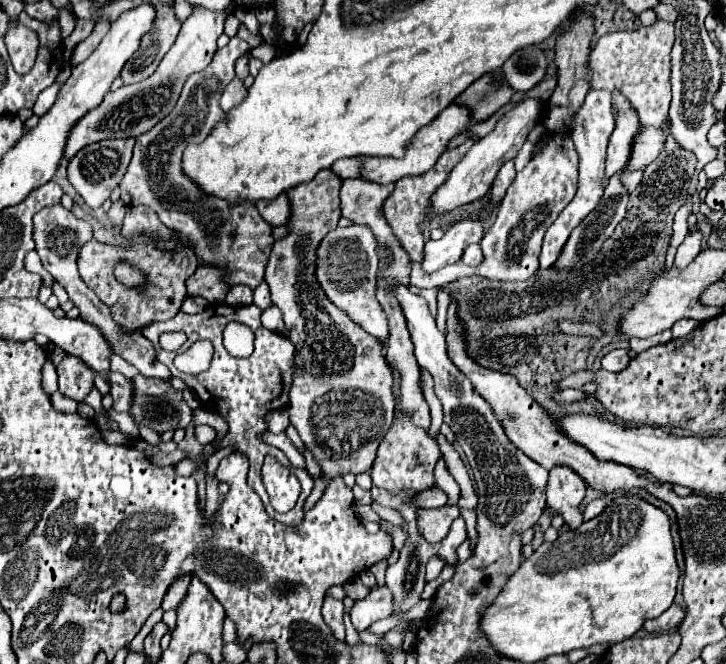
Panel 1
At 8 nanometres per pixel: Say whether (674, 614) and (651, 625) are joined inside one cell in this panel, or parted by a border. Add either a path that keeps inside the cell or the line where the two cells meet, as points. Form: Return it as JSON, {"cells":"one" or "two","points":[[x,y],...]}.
{"cells":"one","points":[[665,618]]}

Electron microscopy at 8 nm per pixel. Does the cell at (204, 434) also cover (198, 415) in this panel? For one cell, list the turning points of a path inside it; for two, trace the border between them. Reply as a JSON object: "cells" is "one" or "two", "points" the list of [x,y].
{"cells":"two","points":[[197,426],[203,424],[213,427],[217,432],[217,438],[214,440],[214,443]]}

